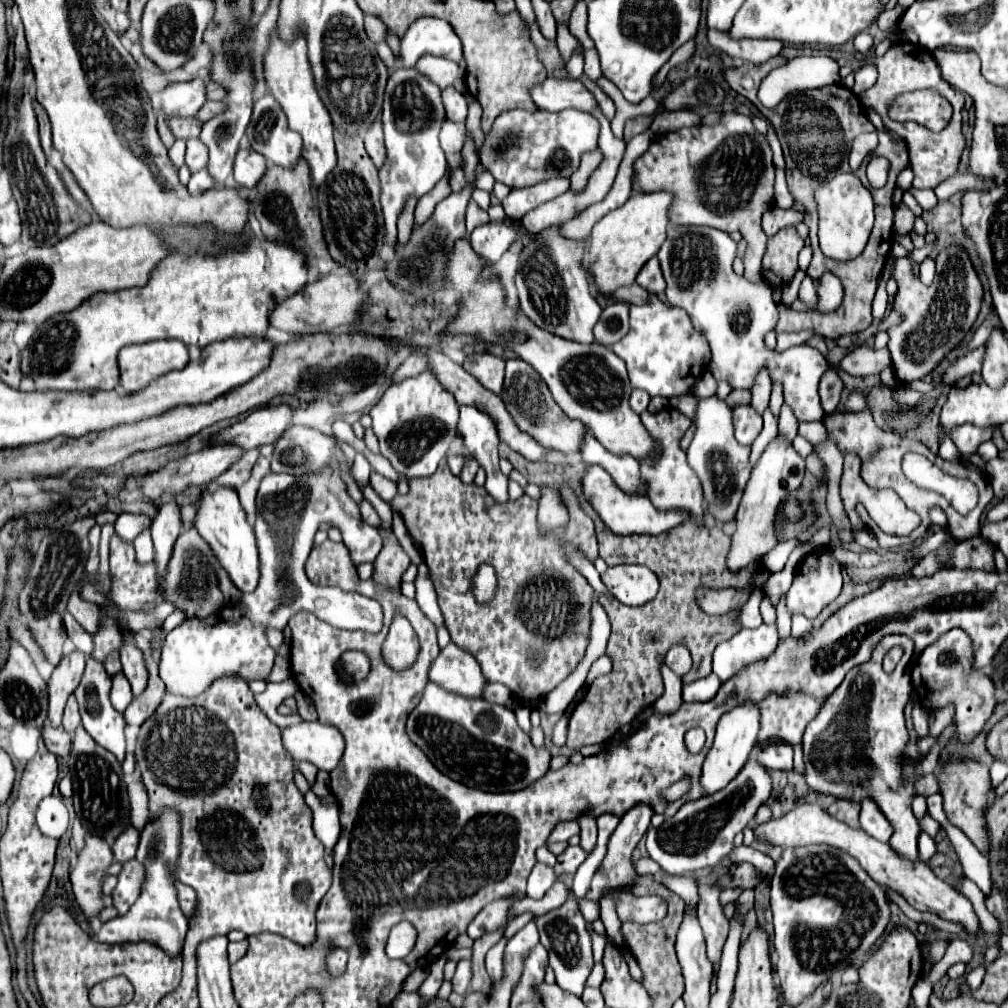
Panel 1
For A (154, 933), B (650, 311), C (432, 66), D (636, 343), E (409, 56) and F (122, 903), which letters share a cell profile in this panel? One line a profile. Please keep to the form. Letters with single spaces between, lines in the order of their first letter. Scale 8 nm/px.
A
B D
C
E
F

